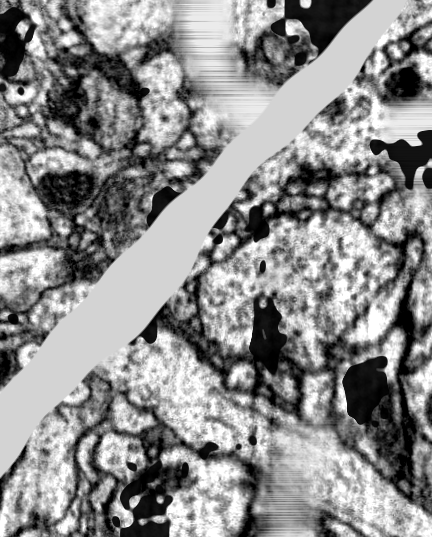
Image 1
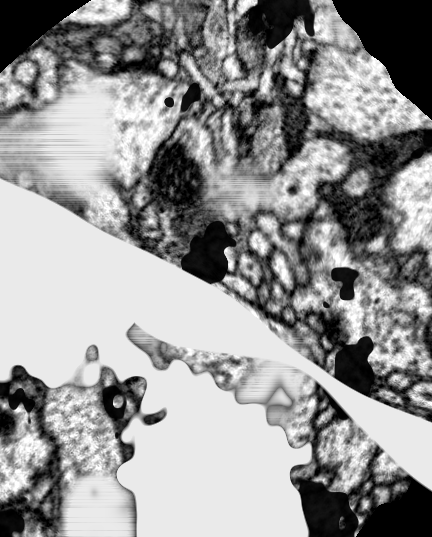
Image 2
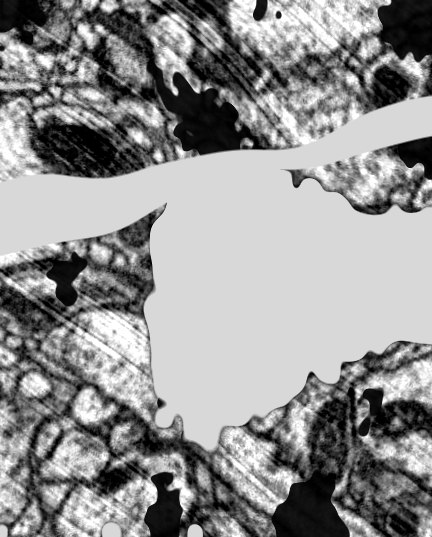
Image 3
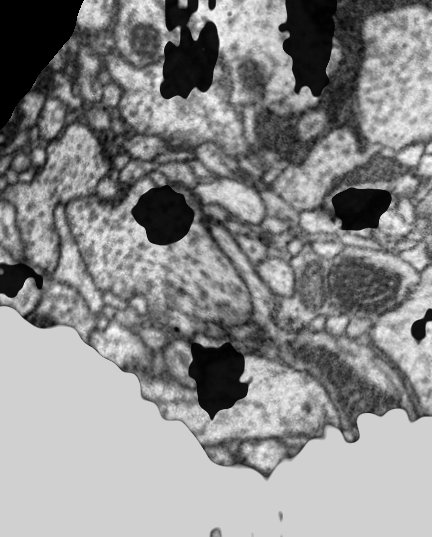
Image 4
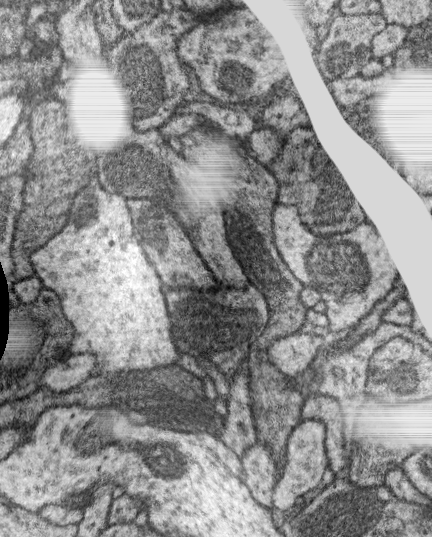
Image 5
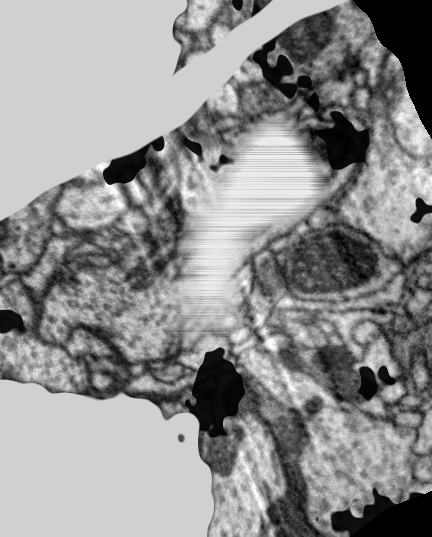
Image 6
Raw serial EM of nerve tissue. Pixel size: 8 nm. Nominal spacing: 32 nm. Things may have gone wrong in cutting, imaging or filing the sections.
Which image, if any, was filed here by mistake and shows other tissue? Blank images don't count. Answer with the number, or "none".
5

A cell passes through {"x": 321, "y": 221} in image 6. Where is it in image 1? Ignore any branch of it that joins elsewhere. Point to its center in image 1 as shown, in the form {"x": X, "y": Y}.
{"x": 61, "y": 225}

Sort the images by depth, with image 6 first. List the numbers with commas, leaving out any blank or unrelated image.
6, 4, 3, 2, 1

